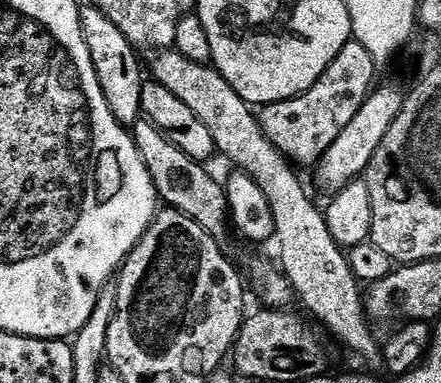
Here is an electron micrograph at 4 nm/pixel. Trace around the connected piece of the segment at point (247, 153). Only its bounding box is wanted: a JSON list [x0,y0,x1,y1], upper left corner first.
[153,48,382,363]

